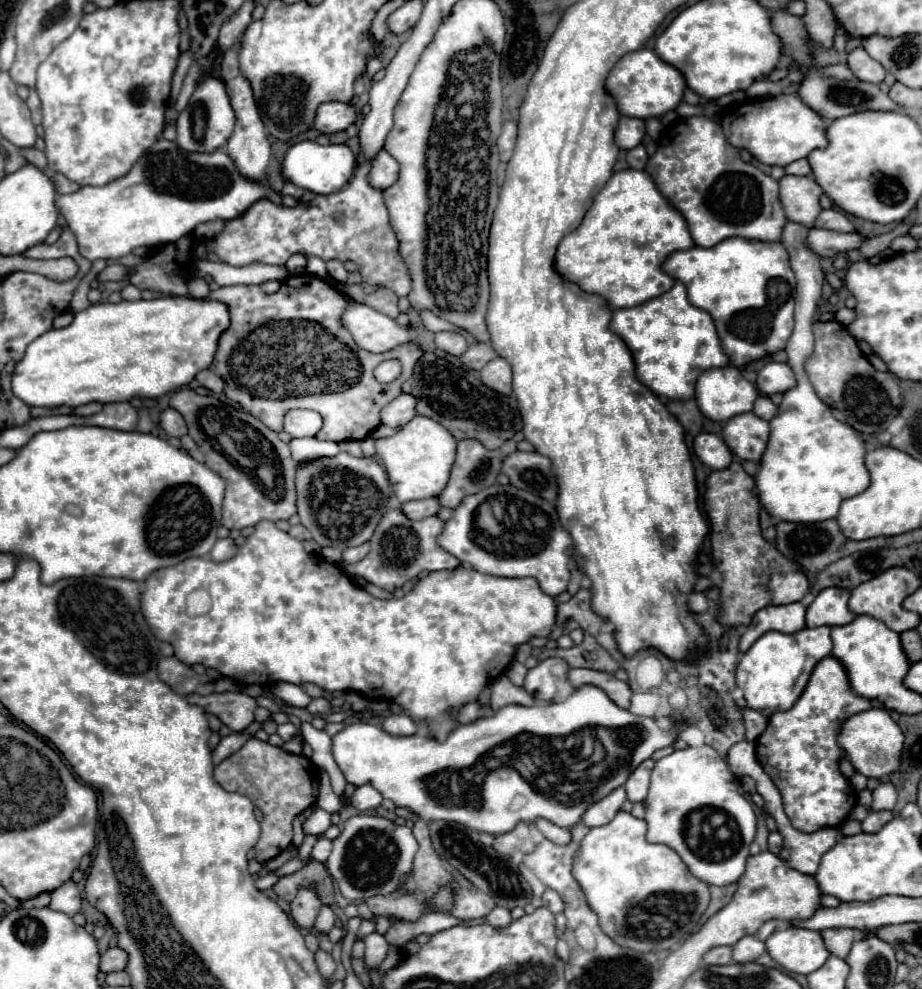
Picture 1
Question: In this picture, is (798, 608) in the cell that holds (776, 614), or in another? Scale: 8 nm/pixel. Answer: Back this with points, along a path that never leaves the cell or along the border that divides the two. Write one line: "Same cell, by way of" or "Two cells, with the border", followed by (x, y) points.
Same cell, by way of (788, 617)

